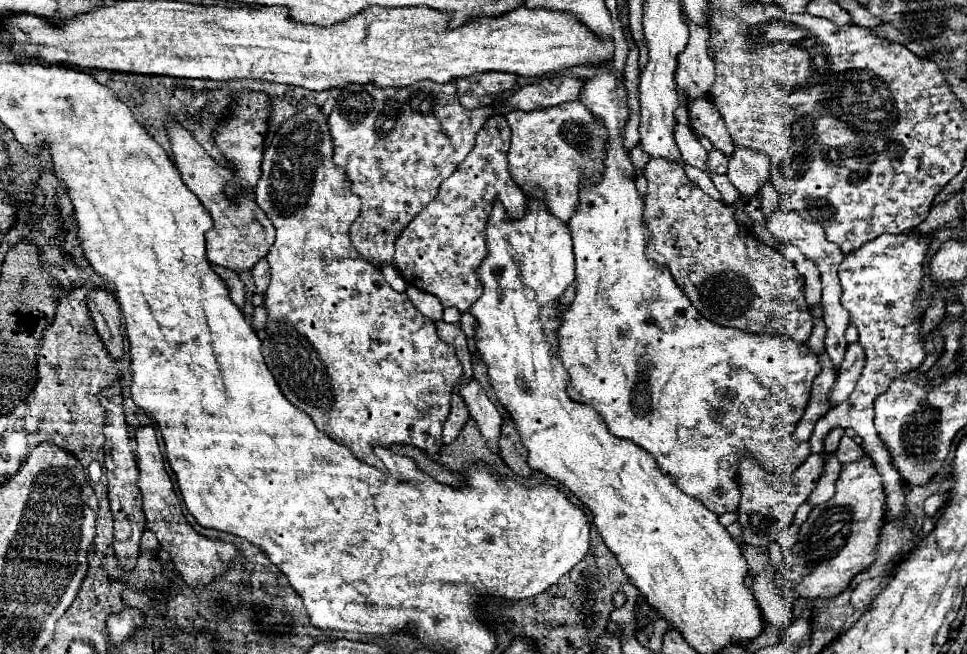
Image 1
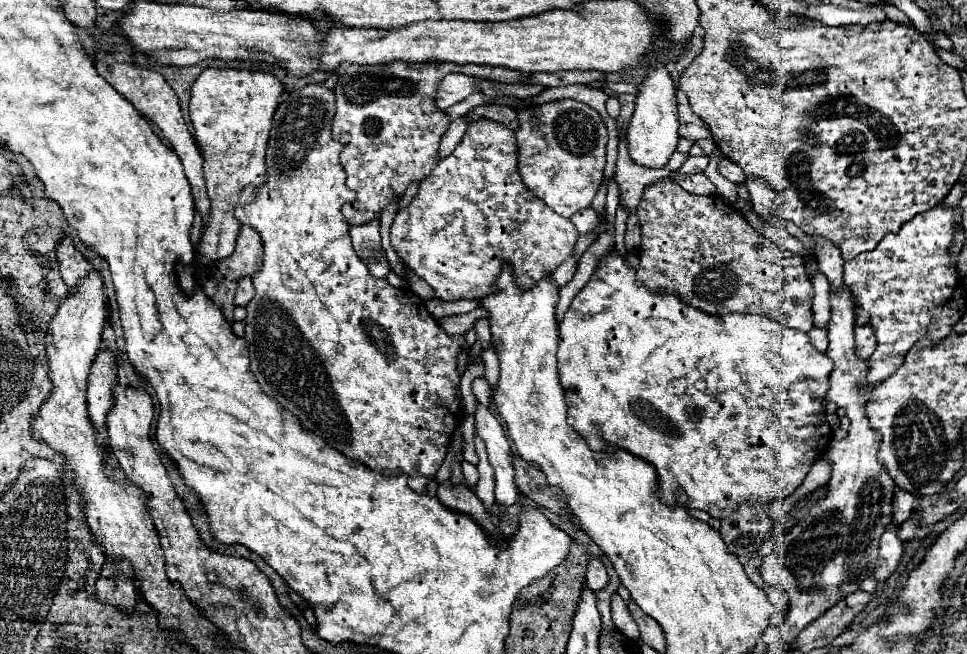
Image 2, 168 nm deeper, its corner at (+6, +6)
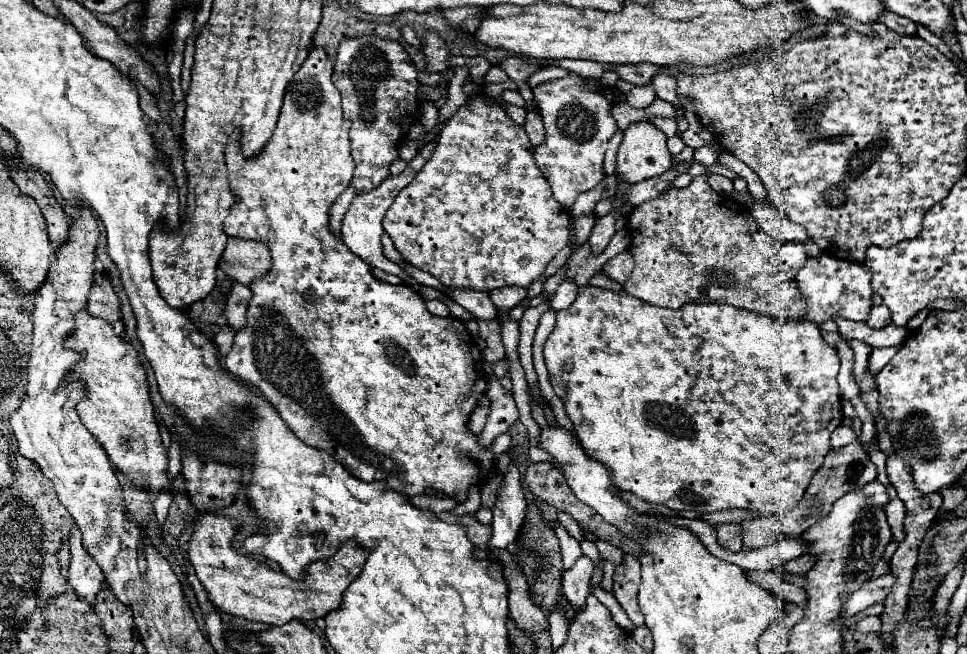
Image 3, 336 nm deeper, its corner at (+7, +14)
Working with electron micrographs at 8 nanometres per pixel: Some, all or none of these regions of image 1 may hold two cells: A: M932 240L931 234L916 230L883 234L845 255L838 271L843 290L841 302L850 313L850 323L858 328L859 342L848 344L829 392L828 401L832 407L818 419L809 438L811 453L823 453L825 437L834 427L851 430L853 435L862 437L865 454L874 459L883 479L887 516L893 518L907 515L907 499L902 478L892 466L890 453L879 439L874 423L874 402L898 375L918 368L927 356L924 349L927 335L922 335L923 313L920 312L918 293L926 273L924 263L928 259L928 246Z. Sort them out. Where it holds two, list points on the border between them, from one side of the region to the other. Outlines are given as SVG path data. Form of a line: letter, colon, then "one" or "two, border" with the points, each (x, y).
A: two, border (859, 342), (865, 359), (861, 373), (853, 390), (845, 400), (832, 405)

